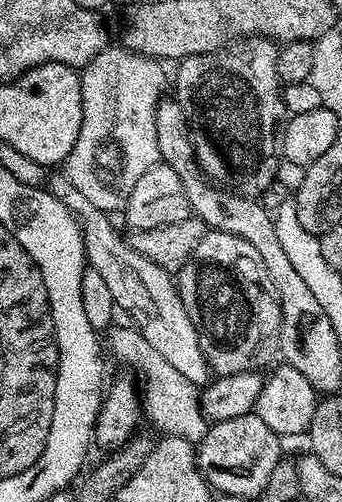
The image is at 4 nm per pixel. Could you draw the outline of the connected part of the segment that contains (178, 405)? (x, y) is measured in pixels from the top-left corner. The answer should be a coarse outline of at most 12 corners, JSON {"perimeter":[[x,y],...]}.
{"perimeter":[[132,325],[107,351],[141,370],[143,415],[198,444],[211,426],[201,393]]}

